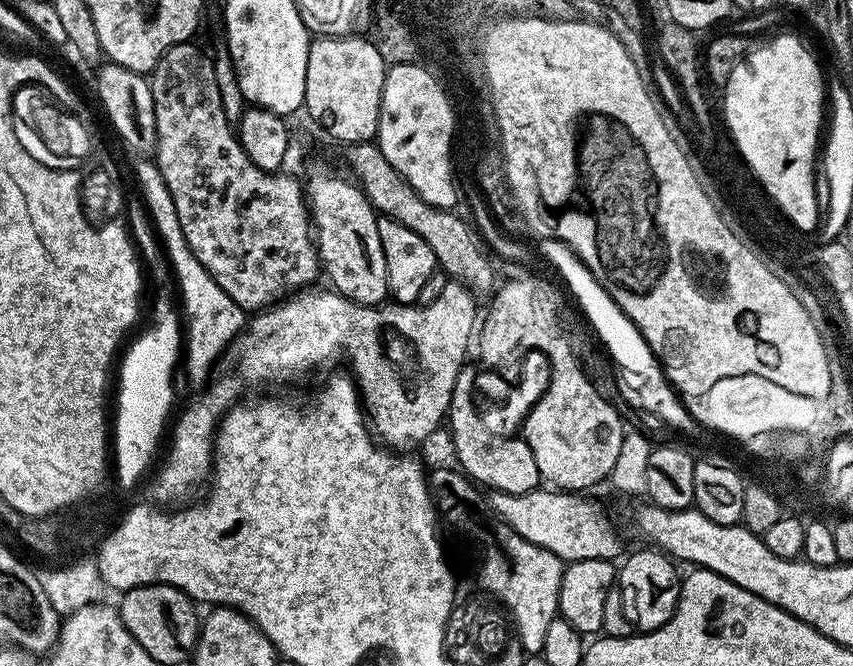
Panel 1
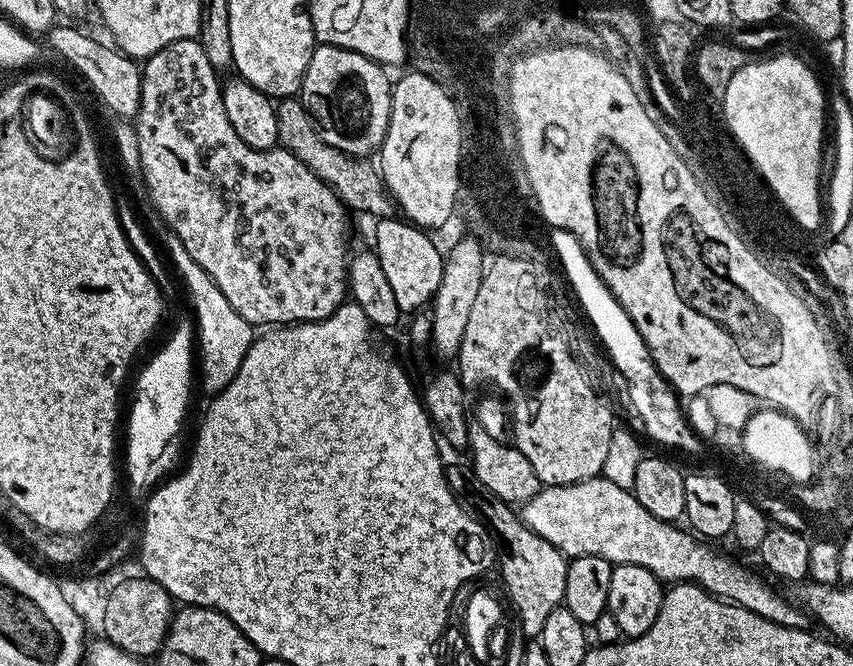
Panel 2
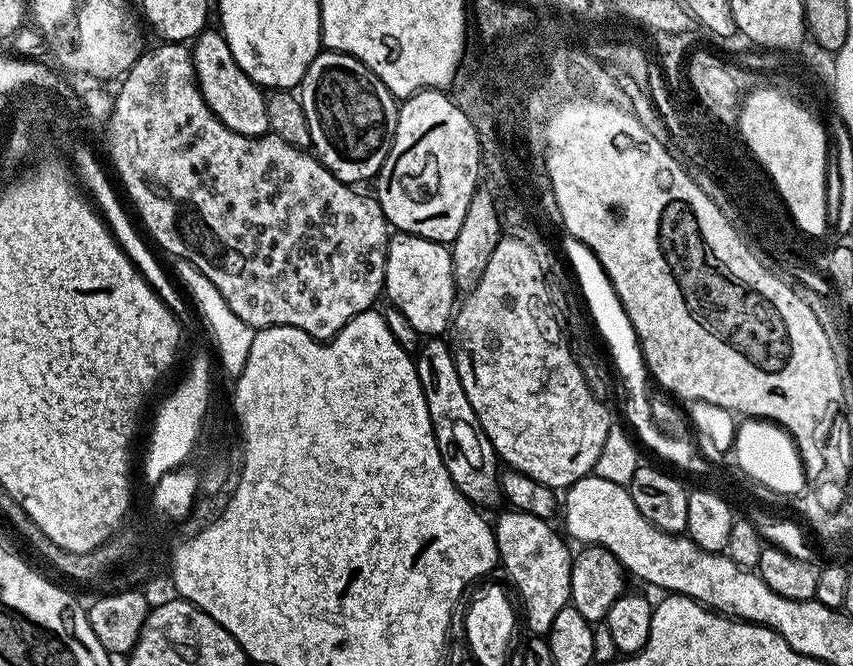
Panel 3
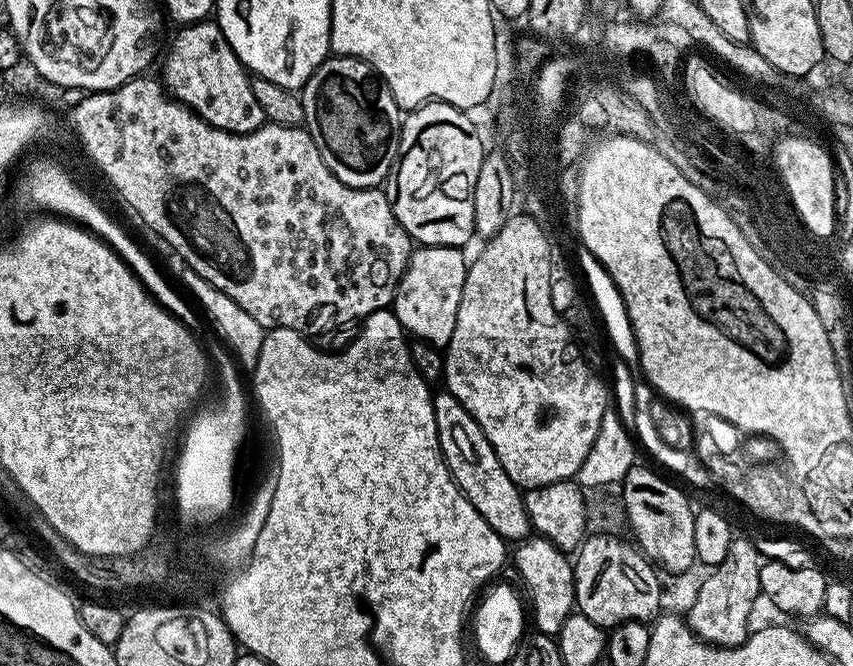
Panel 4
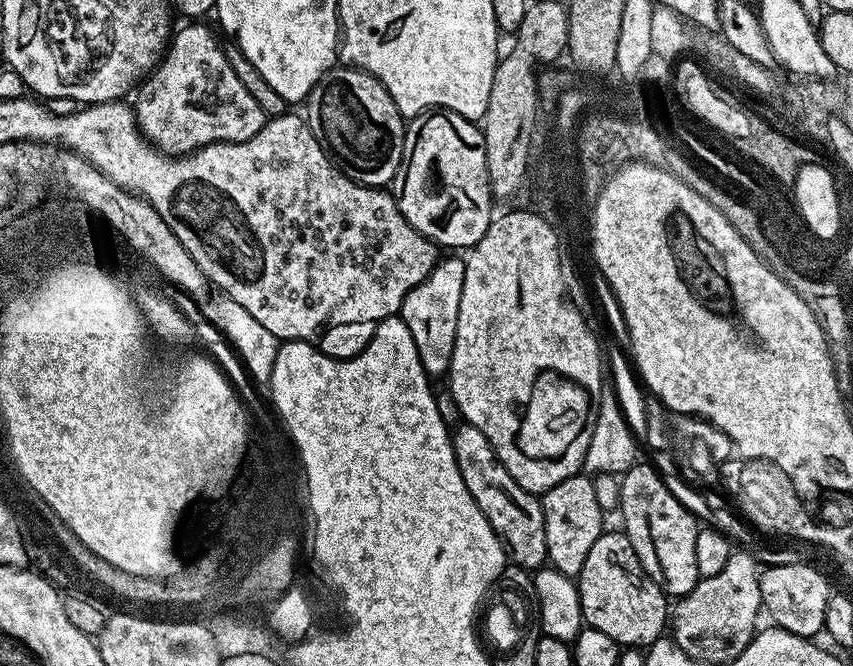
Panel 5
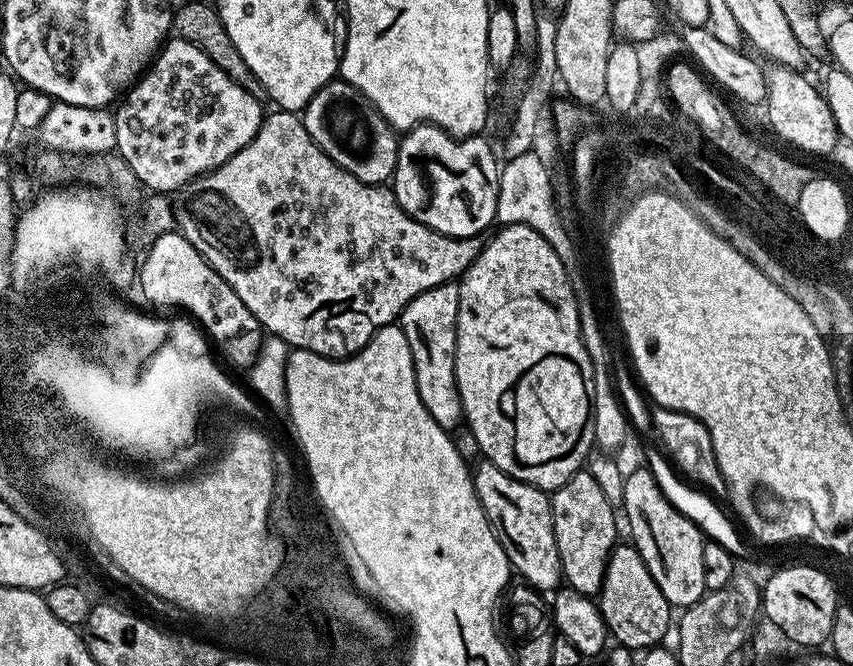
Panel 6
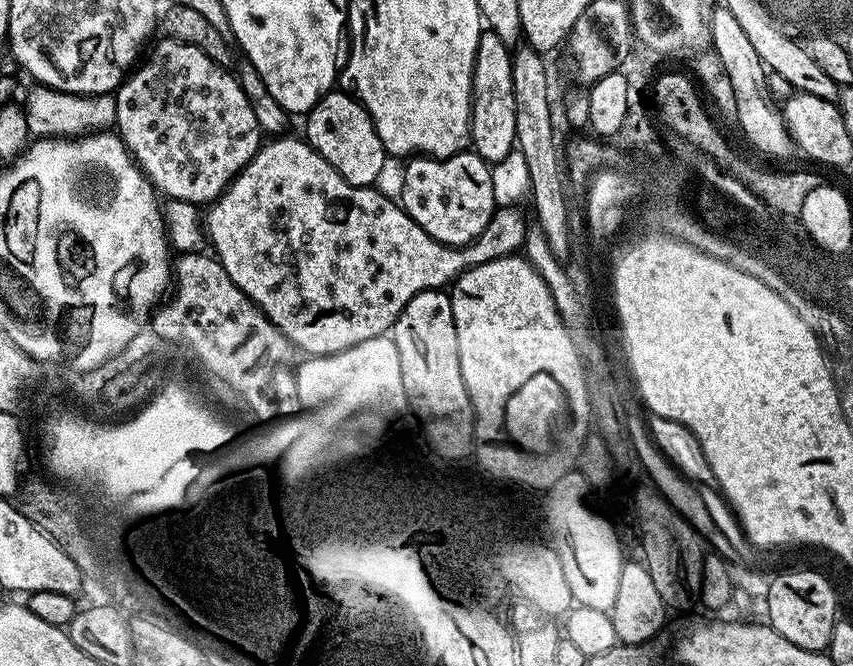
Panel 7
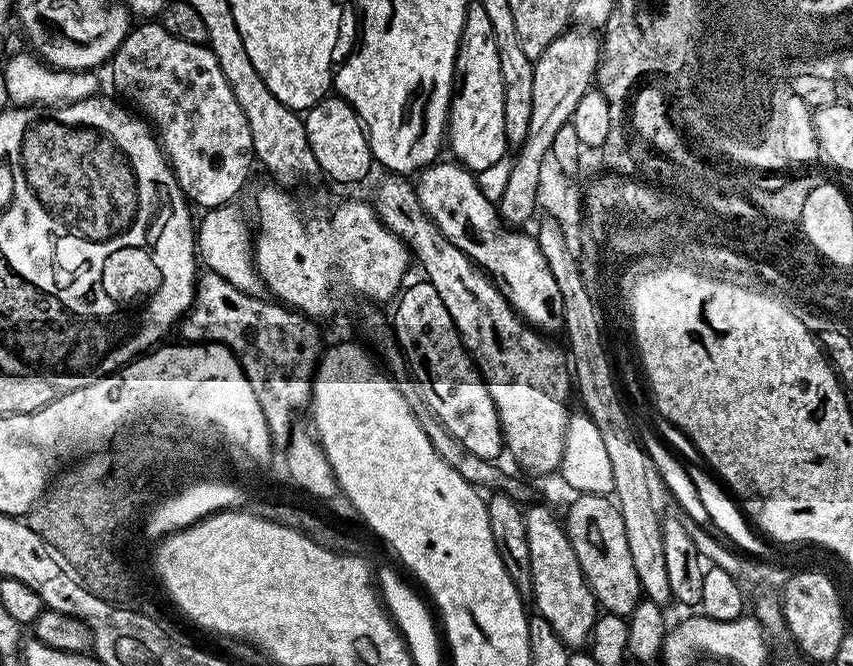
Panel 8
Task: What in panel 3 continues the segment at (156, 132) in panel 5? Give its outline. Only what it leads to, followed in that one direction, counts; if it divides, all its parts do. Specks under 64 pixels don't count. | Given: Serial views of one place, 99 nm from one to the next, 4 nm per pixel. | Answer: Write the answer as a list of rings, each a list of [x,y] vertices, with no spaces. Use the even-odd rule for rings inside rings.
[[[205,30],[196,37],[190,51],[196,84],[200,88],[206,106],[216,115],[227,128],[243,136],[262,136],[268,132],[266,118],[266,96],[260,85],[253,80],[234,62],[234,54],[230,54],[230,46],[226,42],[223,31]]]

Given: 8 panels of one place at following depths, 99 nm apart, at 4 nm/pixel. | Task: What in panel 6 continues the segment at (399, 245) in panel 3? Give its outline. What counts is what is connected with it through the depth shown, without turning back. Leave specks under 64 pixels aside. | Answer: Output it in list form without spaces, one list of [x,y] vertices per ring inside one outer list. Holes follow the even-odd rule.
[[[456,282],[439,284],[411,300],[398,317],[400,329],[406,334],[406,342],[410,342],[410,354],[414,354],[414,374],[418,382],[418,394],[422,398],[422,406],[430,410],[430,418],[438,422],[445,430],[461,427],[464,420],[464,407],[460,401],[460,391],[456,385],[456,319],[458,318],[458,298],[460,285]]]

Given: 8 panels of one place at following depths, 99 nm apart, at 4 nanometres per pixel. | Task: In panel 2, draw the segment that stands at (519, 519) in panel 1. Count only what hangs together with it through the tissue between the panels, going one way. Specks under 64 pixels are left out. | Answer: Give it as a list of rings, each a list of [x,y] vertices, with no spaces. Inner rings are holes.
[[[602,474],[577,484],[550,484],[541,487],[540,492],[534,494],[530,502],[522,505],[518,515],[526,526],[530,526],[530,530],[534,530],[534,534],[546,538],[546,542],[550,542],[550,546],[554,546],[565,558],[597,556],[606,558],[613,566],[618,564],[646,566],[646,570],[650,570],[650,574],[654,574],[661,582],[699,584],[711,596],[742,606],[770,622],[778,622],[778,626],[803,630],[809,627],[809,613],[799,603],[791,604],[782,593],[775,592],[767,584],[769,581],[763,575],[755,576],[750,569],[743,568],[738,561],[731,560],[730,557],[723,556],[712,548],[707,548],[704,545],[707,543],[693,535],[691,531],[683,527],[676,528],[680,526],[662,518],[654,518],[654,514],[650,514],[650,510],[646,510],[646,506],[638,502],[635,492],[622,486],[614,486],[614,482],[610,482]]]

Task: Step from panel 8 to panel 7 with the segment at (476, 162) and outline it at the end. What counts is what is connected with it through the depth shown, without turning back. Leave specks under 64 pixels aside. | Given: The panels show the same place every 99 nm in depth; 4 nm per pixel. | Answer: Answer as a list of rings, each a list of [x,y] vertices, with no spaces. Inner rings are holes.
[[[481,31],[476,61],[472,71],[472,139],[471,147],[489,165],[498,163],[506,154],[514,151],[515,136],[515,100],[512,81],[513,53],[509,45],[498,38],[498,34]]]

